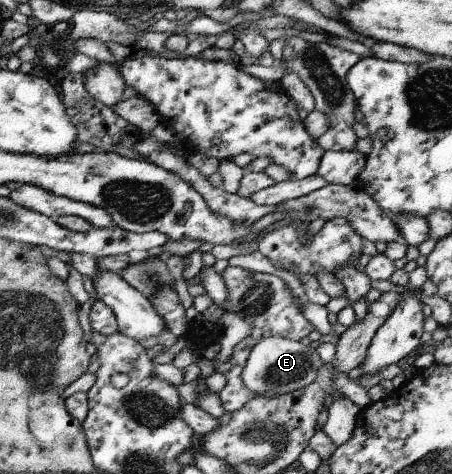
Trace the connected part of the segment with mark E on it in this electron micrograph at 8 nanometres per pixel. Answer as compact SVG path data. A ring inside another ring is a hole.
M280 336L258 340L250 349L241 371L241 381L254 393L287 394L310 385L323 366L316 351L301 342Z

